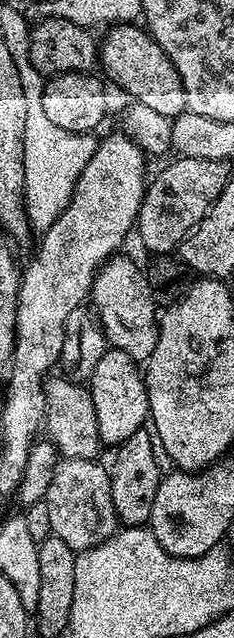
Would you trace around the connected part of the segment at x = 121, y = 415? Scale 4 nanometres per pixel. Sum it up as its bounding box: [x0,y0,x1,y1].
[88,349,150,444]

